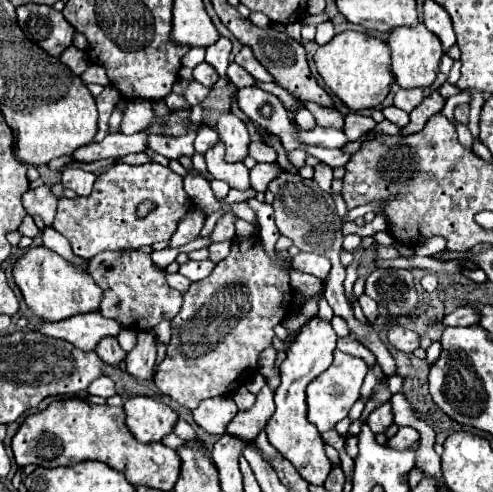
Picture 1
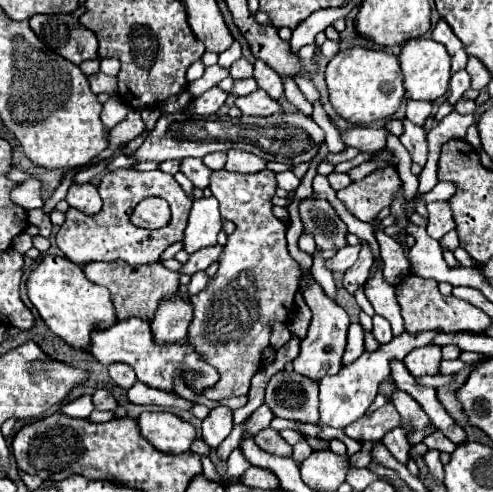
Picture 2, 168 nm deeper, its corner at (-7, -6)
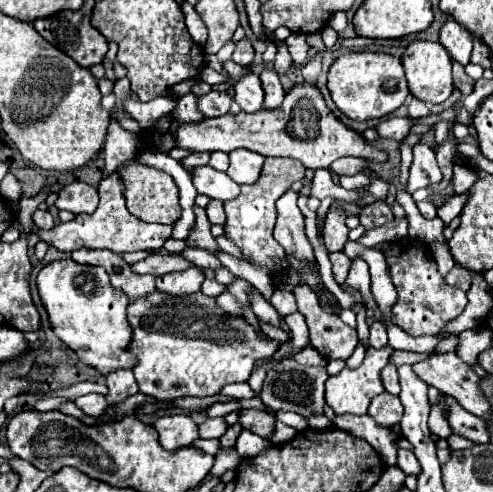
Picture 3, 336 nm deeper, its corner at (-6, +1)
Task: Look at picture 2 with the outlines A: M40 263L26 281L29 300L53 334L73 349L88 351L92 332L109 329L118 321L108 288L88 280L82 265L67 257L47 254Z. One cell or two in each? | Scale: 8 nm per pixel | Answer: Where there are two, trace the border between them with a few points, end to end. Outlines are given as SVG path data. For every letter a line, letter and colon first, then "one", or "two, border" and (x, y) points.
A: one

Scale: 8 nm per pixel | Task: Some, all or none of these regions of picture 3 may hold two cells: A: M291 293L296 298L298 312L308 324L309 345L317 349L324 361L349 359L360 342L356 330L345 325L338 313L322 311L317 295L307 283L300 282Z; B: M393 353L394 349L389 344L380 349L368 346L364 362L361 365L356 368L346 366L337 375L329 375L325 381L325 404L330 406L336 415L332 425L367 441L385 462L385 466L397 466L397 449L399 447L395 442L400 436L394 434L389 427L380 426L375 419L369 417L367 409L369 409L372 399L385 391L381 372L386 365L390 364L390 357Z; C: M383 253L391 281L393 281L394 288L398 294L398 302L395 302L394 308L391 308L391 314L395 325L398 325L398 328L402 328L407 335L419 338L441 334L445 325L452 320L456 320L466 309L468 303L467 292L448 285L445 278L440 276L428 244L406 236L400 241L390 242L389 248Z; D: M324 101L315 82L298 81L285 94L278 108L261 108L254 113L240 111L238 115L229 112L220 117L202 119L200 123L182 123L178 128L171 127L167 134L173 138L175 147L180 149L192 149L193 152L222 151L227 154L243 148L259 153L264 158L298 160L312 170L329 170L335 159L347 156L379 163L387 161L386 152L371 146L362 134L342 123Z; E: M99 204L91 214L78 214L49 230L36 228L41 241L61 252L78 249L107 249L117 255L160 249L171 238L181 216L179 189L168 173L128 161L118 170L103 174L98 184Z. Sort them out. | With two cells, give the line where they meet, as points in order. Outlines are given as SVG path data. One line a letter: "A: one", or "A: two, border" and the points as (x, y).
A: one
B: two, border (366, 414), (344, 413), (336, 416)
C: one
D: one
E: two, border (118, 170), (122, 180), (125, 206), (135, 217), (148, 222), (175, 224)

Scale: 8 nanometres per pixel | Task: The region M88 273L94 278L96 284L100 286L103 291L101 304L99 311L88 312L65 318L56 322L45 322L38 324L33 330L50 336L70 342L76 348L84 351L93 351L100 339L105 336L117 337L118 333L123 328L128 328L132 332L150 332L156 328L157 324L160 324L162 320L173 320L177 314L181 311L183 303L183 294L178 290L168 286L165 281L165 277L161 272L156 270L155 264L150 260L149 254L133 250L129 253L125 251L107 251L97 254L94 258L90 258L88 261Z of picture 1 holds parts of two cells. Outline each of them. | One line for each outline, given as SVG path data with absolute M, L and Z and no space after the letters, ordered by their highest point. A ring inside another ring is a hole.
M133 250L129 253L125 251L107 251L97 254L88 261L88 273L94 278L96 284L103 291L99 314L103 318L109 318L121 324L123 328L128 328L132 332L150 332L160 324L162 320L173 320L181 311L183 294L178 290L168 286L165 277L156 270L155 264L150 260L149 254Z
M97 311L71 316L56 322L43 321L33 330L45 336L70 342L80 350L93 351L100 339L105 336L117 337L123 327L114 320L103 318Z

